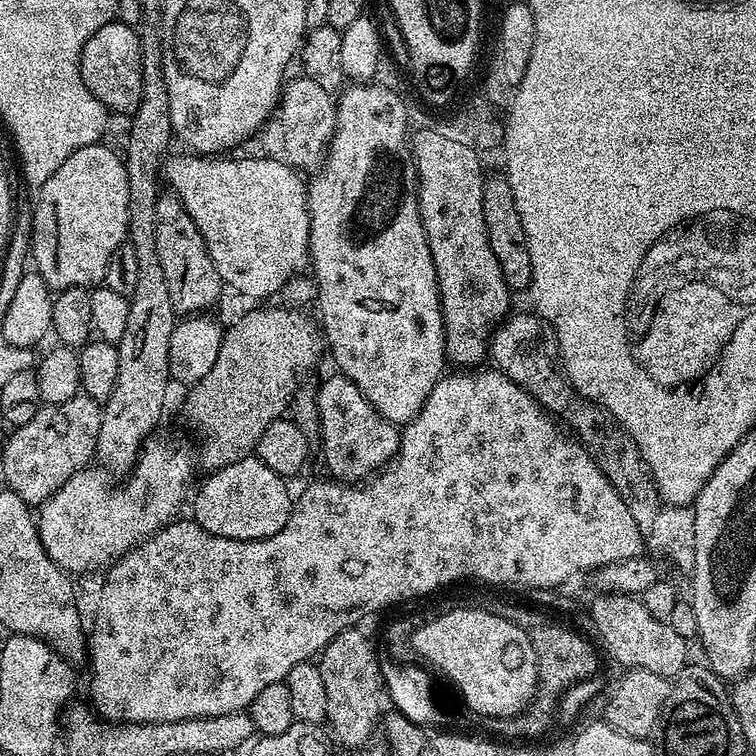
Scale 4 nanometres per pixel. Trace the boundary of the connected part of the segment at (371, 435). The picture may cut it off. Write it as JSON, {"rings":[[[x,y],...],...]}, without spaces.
{"rings":[[[333,374],[324,380],[315,391],[320,431],[318,441],[324,451],[324,460],[328,463],[331,479],[341,482],[360,482],[389,464],[396,457],[400,445],[401,429],[391,424],[368,399],[350,382],[350,378]]]}

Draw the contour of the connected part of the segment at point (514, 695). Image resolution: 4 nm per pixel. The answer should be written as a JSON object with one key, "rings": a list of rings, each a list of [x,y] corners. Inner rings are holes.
{"rings":[[[475,606],[452,608],[421,623],[412,635],[410,648],[425,660],[425,665],[440,668],[460,691],[469,710],[480,716],[519,717],[529,707],[532,691],[538,688],[531,635],[513,622]]]}

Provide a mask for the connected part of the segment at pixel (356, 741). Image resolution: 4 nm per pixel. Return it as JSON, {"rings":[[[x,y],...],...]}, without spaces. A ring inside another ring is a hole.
{"rings":[[[353,626],[338,633],[318,656],[318,667],[322,674],[322,682],[326,682],[326,714],[327,723],[332,724],[330,732],[345,744],[345,749],[363,749],[372,735],[377,735],[378,725],[382,720],[380,694],[382,698],[382,681],[380,675],[381,657],[376,656],[376,648]]]}

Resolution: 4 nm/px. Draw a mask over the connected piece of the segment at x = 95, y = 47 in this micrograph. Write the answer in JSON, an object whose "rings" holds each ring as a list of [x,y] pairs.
{"rings":[[[113,22],[102,26],[82,46],[80,51],[80,73],[82,82],[102,102],[109,113],[121,112],[124,118],[138,110],[142,98],[142,56],[137,29],[128,24]]]}

